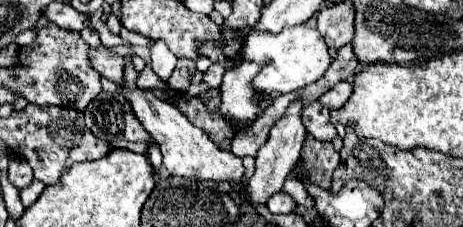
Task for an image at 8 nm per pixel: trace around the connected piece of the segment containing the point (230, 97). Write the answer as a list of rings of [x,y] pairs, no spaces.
[[[242,62],[242,66],[236,66],[224,74],[224,82],[220,86],[222,92],[222,116],[238,130],[234,122],[246,120],[250,126],[256,118],[258,104],[254,102],[254,90],[252,90],[252,78],[260,70],[254,62]]]

